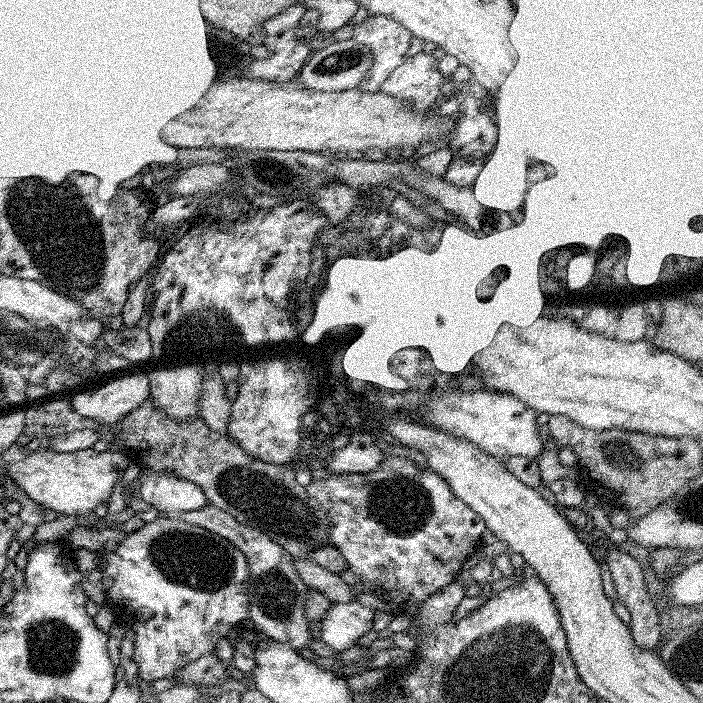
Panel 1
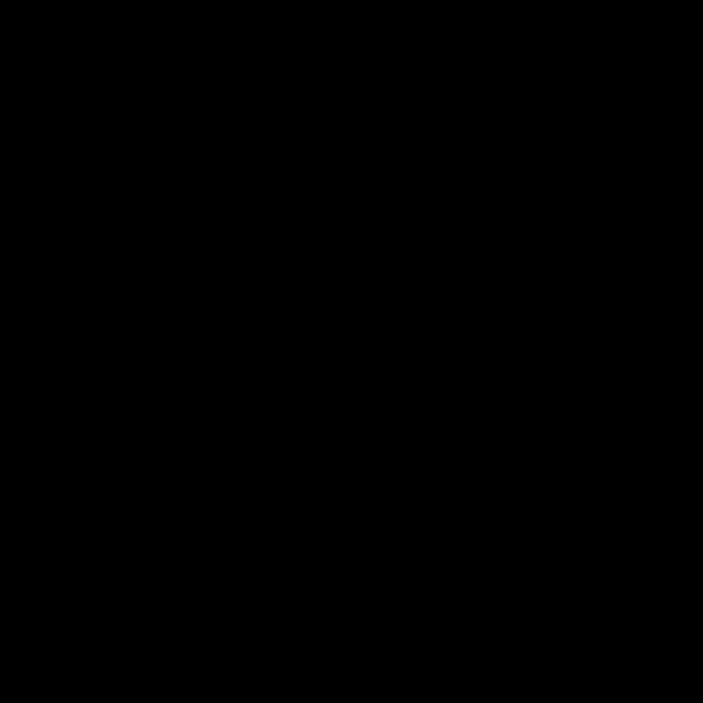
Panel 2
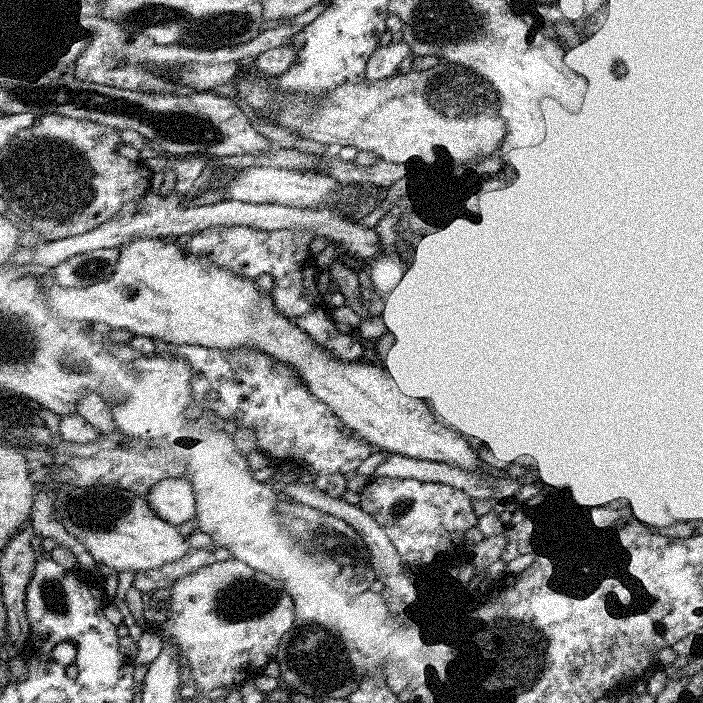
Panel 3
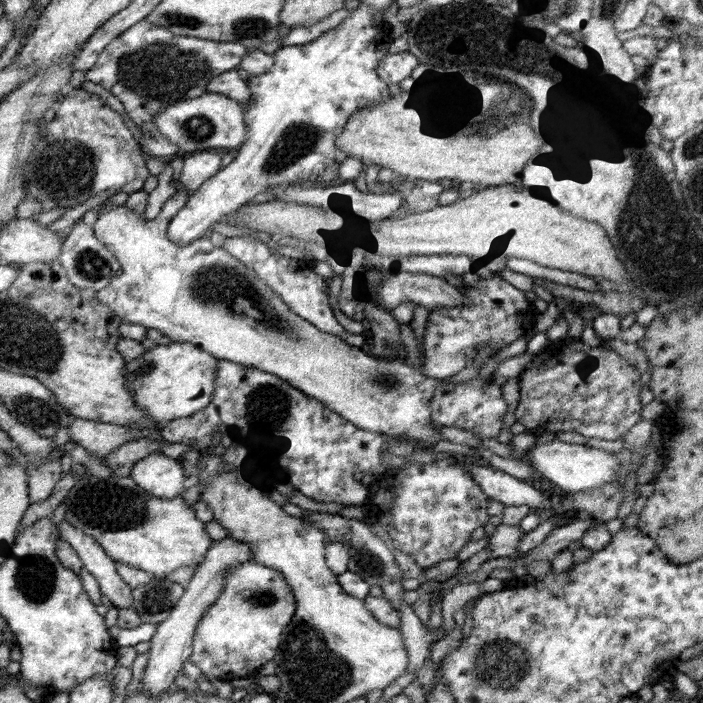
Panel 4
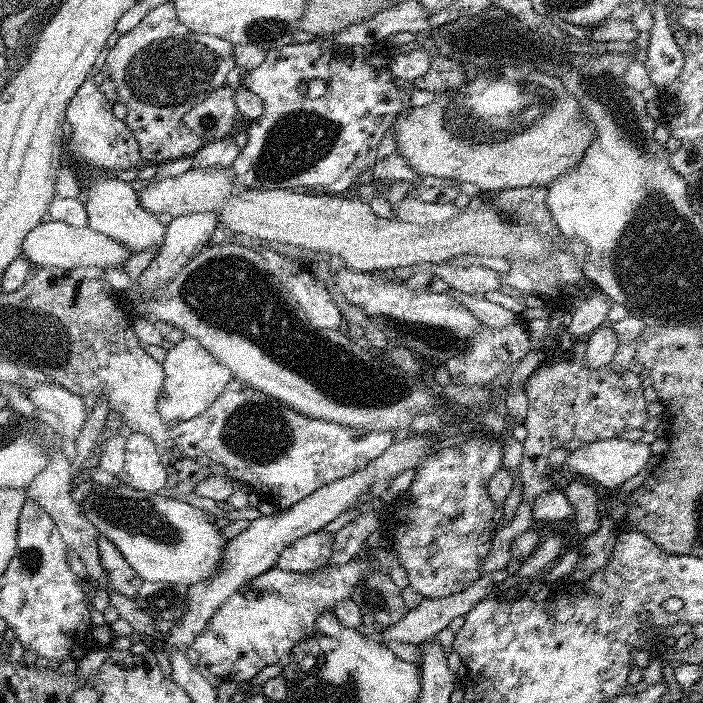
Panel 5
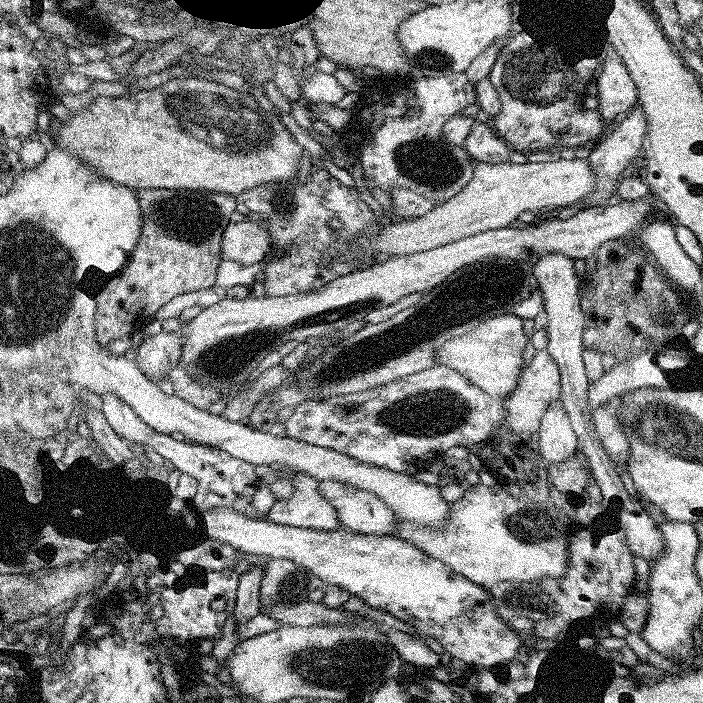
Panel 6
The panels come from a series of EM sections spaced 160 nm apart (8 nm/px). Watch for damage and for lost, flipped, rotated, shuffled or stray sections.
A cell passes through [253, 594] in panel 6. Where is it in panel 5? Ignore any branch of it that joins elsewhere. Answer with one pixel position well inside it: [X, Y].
[438, 682]

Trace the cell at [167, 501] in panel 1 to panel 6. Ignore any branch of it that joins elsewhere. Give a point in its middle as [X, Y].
[556, 437]

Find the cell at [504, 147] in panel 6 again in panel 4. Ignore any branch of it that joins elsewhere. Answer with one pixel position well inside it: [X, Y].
[200, 166]

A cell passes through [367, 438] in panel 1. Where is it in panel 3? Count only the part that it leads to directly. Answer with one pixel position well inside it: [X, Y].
[496, 489]

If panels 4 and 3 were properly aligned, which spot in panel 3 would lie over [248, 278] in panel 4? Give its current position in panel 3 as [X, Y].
[241, 270]

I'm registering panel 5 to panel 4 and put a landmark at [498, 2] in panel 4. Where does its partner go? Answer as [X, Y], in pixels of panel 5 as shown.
[513, 1]

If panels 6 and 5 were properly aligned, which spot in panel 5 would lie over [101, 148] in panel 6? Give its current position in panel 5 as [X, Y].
[610, 155]

